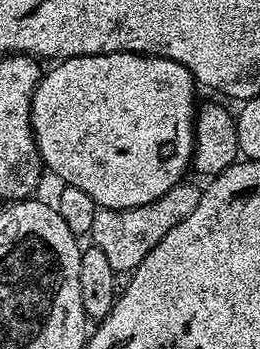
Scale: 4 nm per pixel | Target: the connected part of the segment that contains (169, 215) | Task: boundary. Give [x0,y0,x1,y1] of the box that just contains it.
[89,180,202,272]

